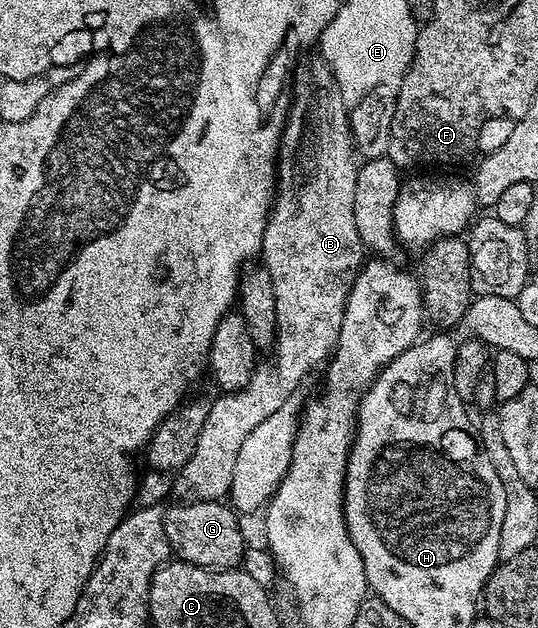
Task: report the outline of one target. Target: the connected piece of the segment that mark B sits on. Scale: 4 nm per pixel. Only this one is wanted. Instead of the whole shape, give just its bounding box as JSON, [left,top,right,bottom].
[172,60,363,504]

